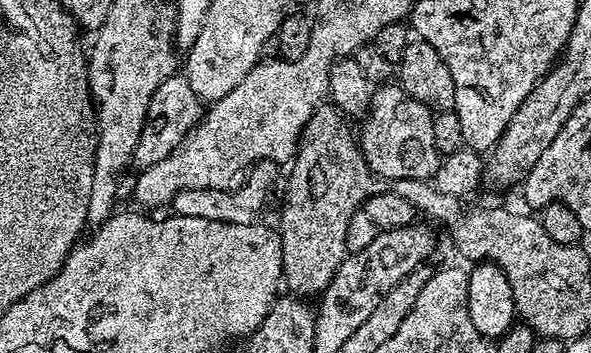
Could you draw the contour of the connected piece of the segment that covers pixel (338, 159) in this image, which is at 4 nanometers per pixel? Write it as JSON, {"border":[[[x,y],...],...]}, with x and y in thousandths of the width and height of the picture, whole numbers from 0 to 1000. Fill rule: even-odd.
{"border":[[[547,292],[538,300],[538,306],[531,309],[530,326],[523,331],[523,340],[511,363],[509,382],[504,388],[504,411],[503,428],[492,453],[491,470],[491,496],[487,501],[487,513],[484,518],[484,541],[481,547],[481,575],[477,581],[477,592],[474,598],[474,615],[470,620],[470,637],[467,635],[467,657],[470,674],[475,683],[475,739],[477,739],[477,776],[479,776],[479,799],[484,816],[484,807],[489,819],[486,819],[496,839],[503,839],[511,847],[525,847],[525,839],[531,836],[531,841],[540,839],[547,822],[552,819],[555,802],[560,799],[562,788],[569,768],[574,762],[575,745],[587,722],[587,708],[584,700],[584,677],[585,677],[585,643],[589,643],[589,626],[592,626],[592,615],[596,615],[597,603],[602,595],[607,595],[619,572],[621,561],[631,558],[635,547],[641,544],[643,524],[638,513],[638,504],[626,482],[626,470],[621,456],[614,450],[611,414],[604,408],[592,388],[592,377],[585,357],[579,354],[580,329],[577,317],[558,292]]]}

